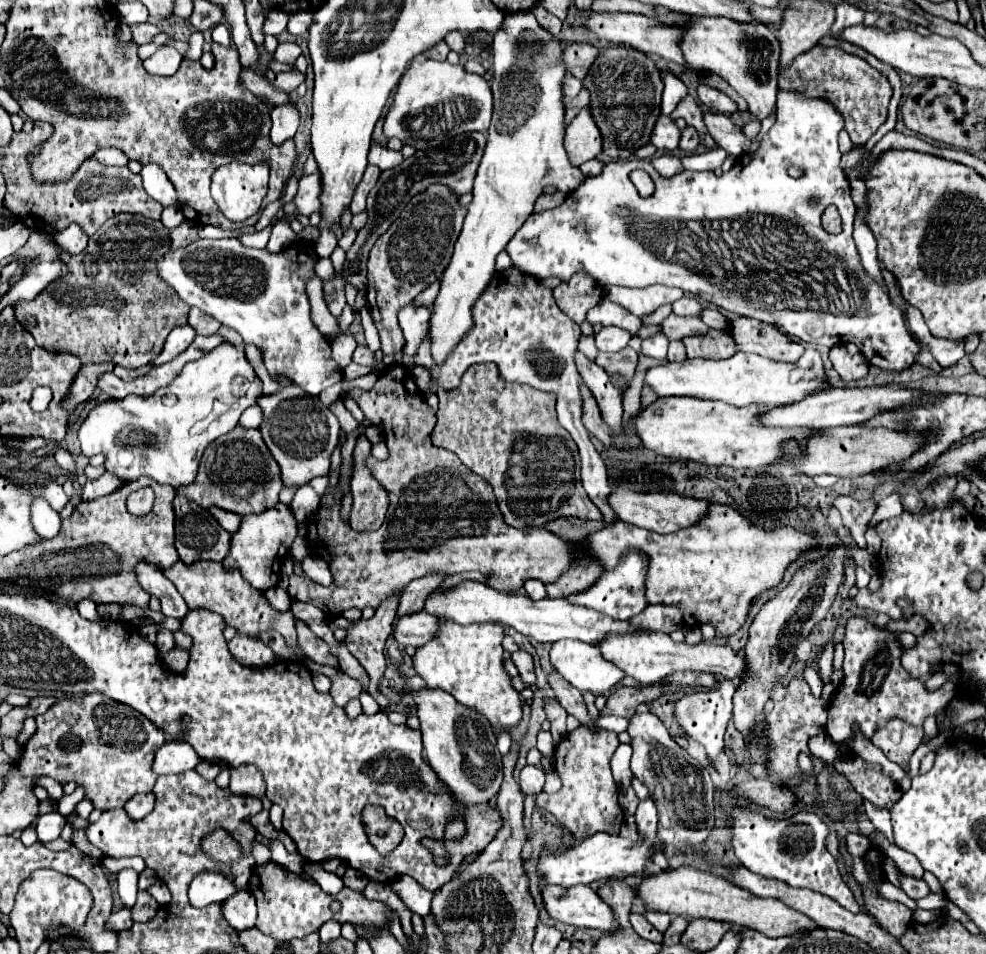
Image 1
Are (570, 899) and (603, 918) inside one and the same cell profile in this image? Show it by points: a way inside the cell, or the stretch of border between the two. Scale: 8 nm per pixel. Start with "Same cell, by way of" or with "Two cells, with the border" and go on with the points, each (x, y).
Same cell, by way of (587, 918)

